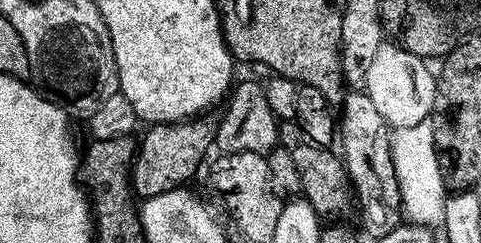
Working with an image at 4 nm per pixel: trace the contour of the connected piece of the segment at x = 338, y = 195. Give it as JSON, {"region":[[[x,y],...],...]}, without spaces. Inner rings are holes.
{"region":[[[294,121],[280,122],[278,146],[289,149],[289,158],[297,169],[302,198],[306,199],[320,220],[331,221],[338,216],[335,215],[338,211],[347,211],[350,207],[352,210],[353,188],[351,180],[347,178],[347,166],[336,152],[334,155],[331,147],[317,145],[309,133],[305,133],[305,129]]]}

